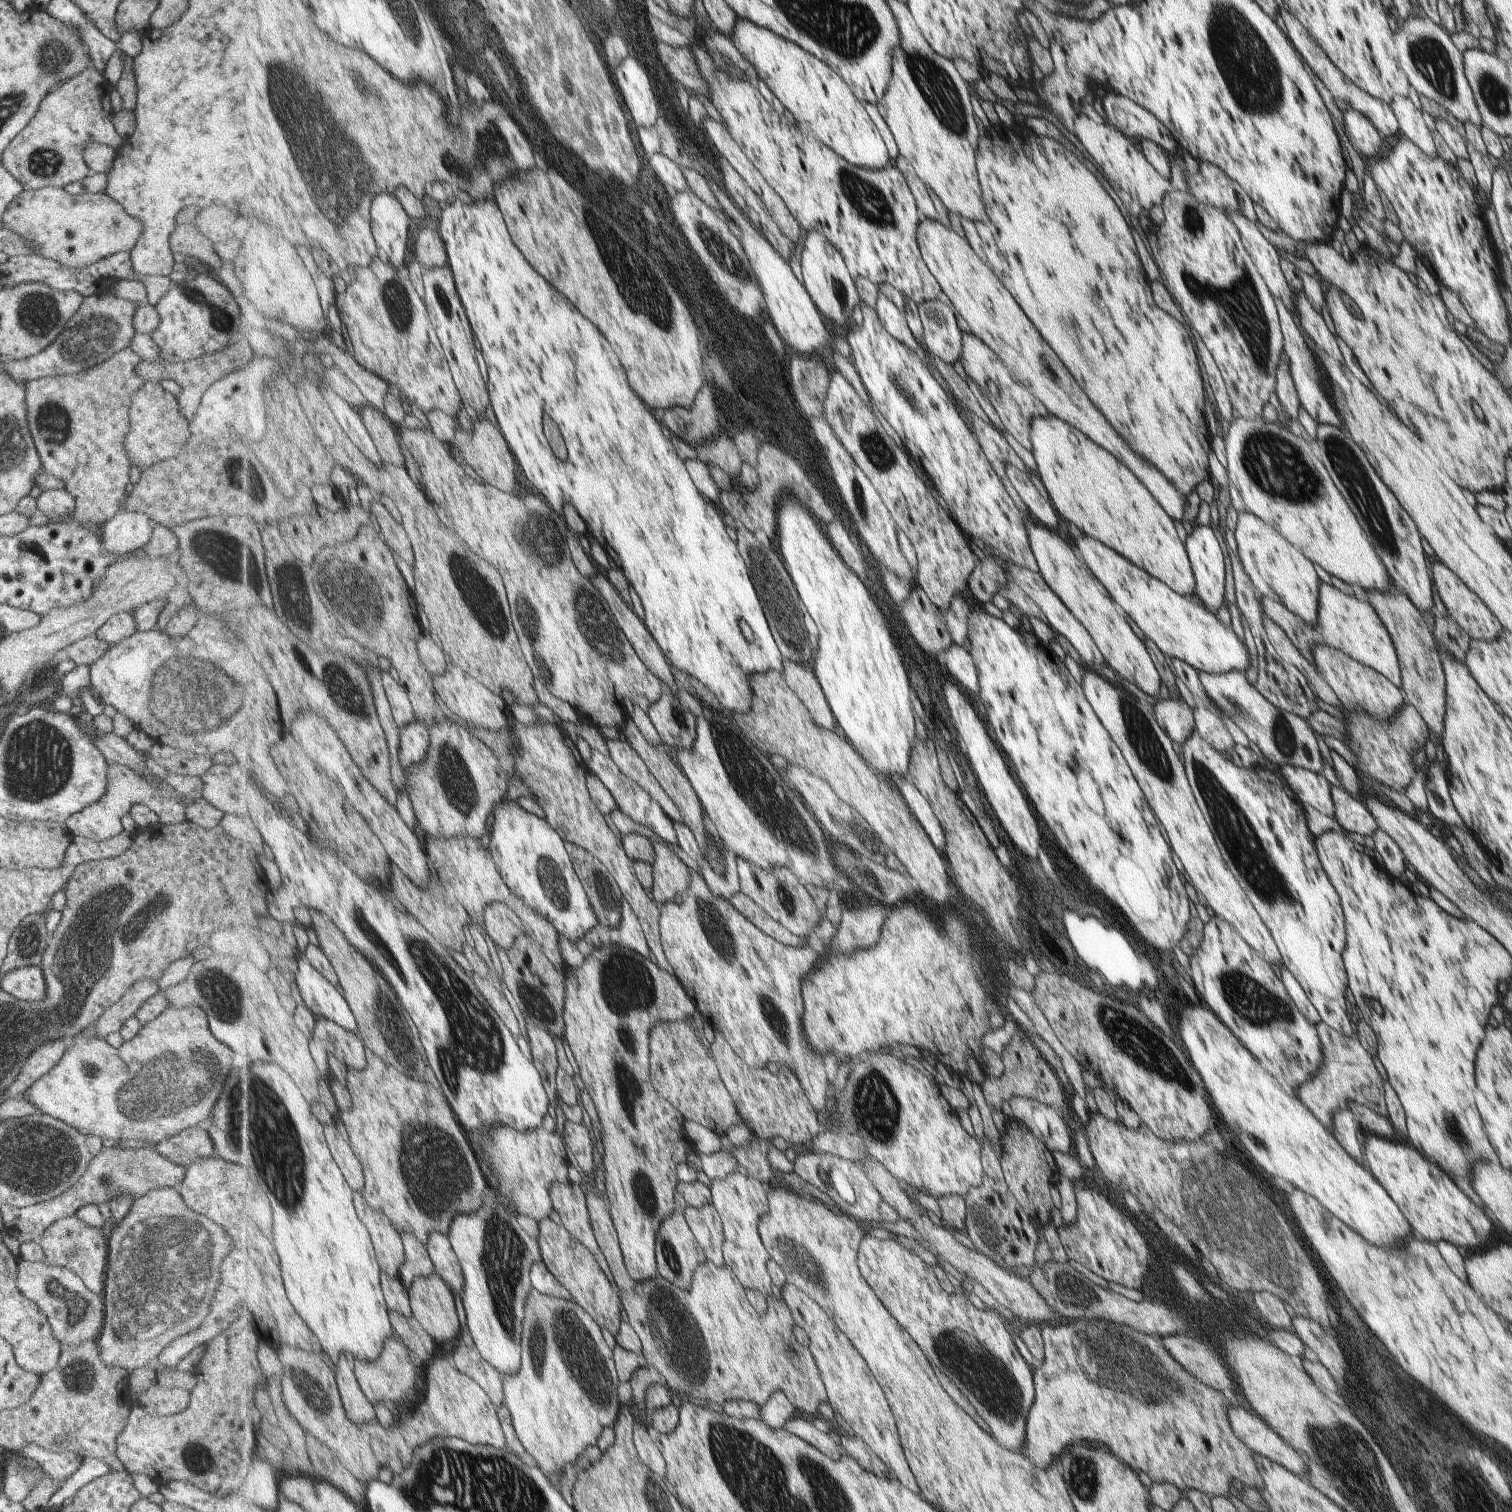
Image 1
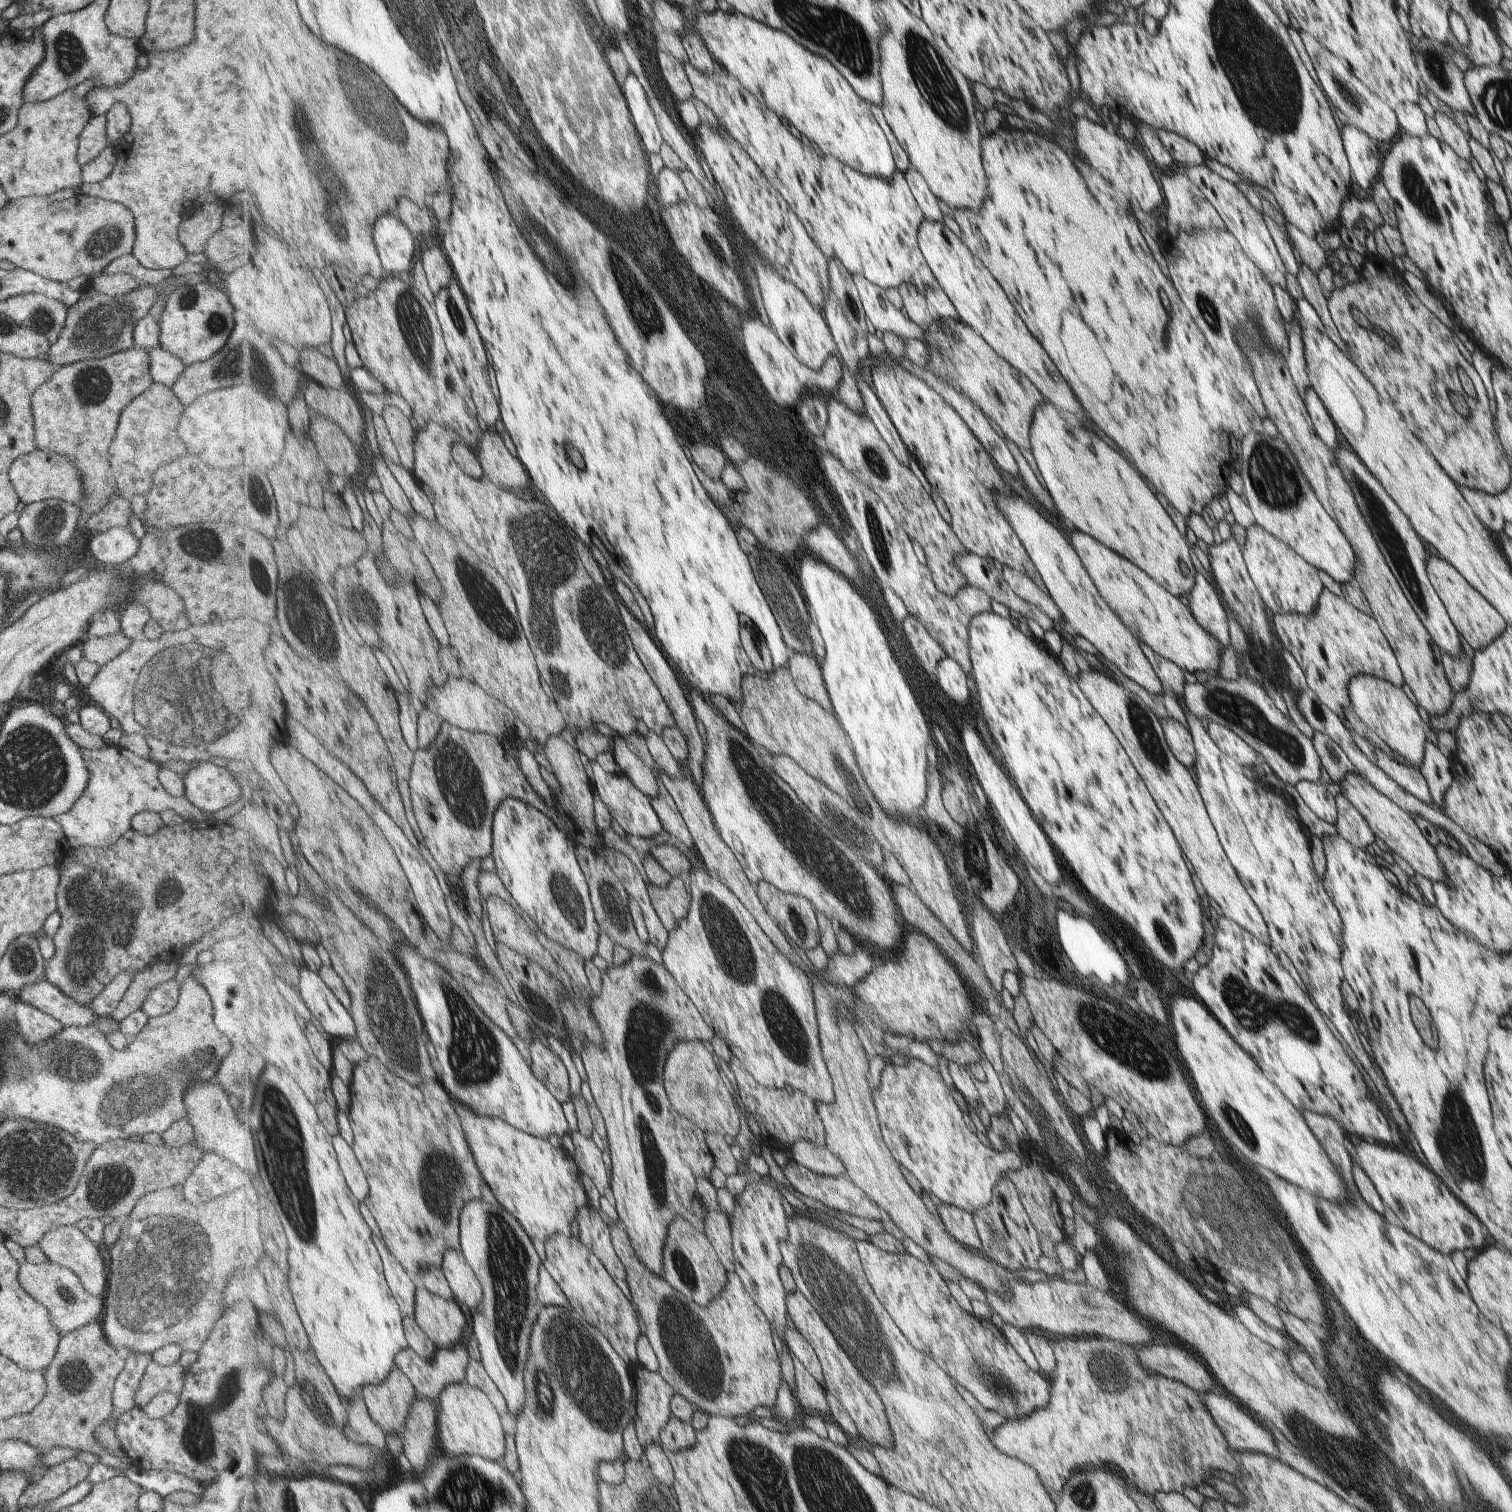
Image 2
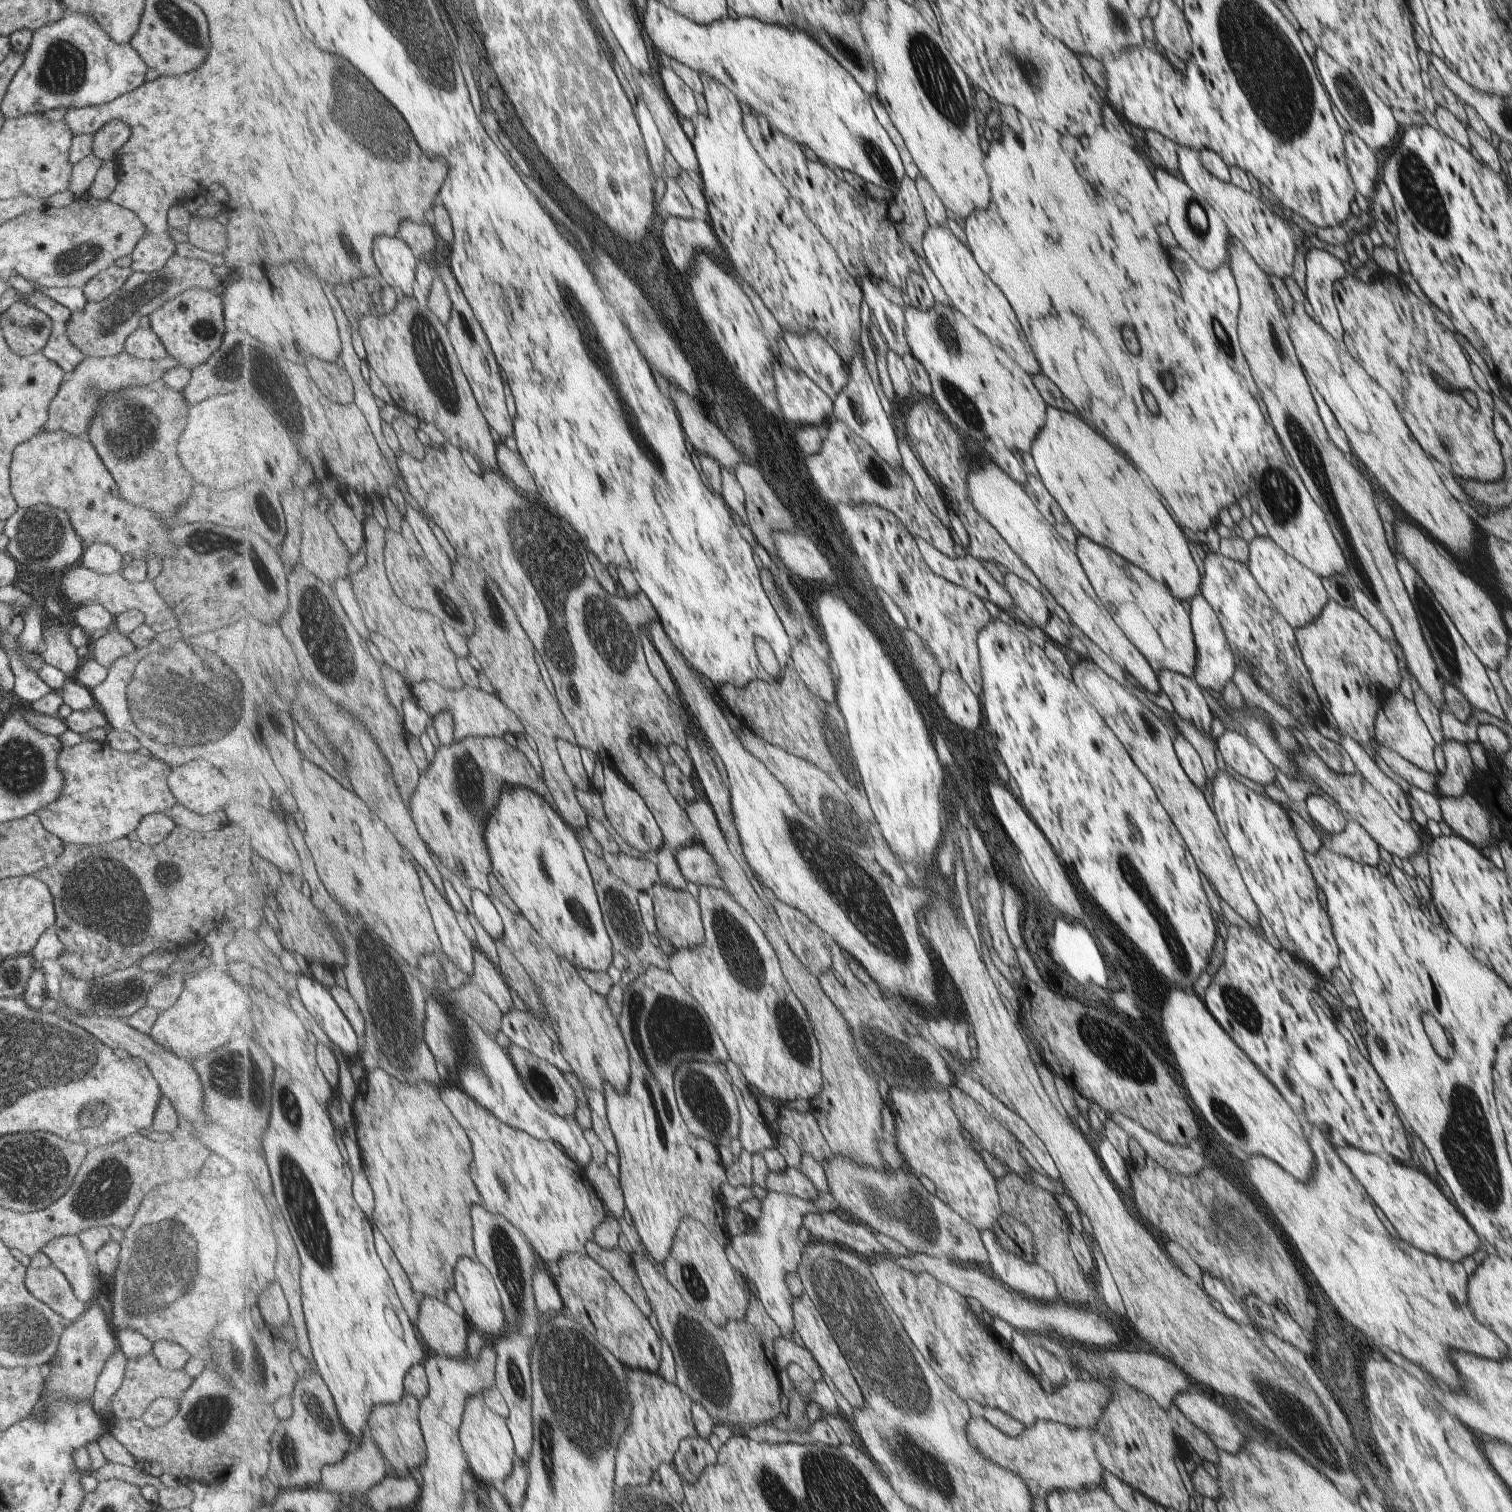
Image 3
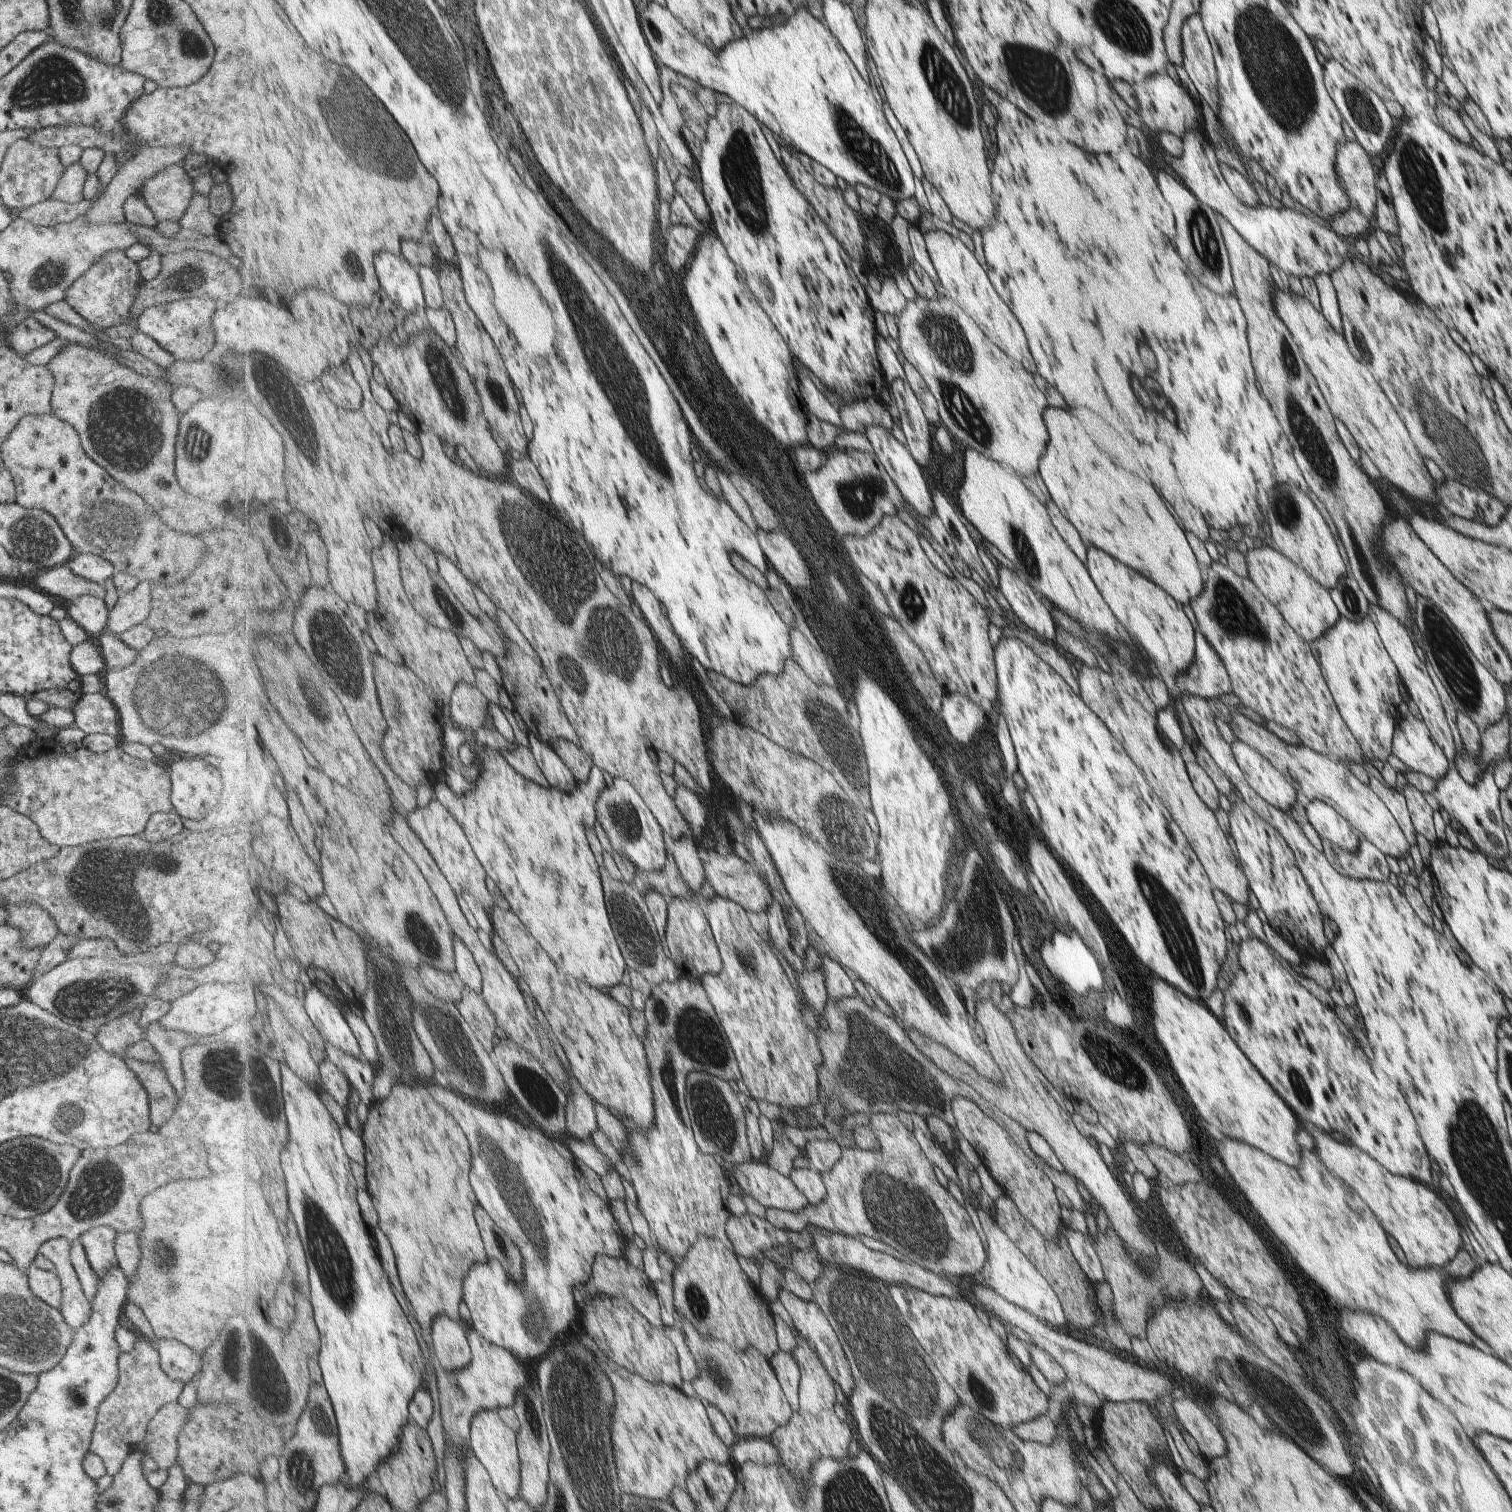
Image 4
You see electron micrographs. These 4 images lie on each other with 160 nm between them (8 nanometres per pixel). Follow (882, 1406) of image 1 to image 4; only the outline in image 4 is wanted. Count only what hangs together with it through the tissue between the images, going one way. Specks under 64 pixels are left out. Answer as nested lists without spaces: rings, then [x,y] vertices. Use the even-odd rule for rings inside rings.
[[[787,1288],[779,1289],[778,1298],[791,1316],[794,1327],[803,1337],[806,1338],[806,1340],[812,1345],[812,1348],[816,1350],[820,1356],[820,1360],[824,1362],[825,1368],[827,1368],[828,1372],[832,1374],[832,1378],[837,1382],[837,1384],[841,1384],[842,1391],[850,1396],[854,1390],[854,1379],[851,1366],[837,1332],[831,1325],[831,1322],[829,1322],[829,1318],[827,1318],[823,1313],[823,1310],[814,1301],[806,1302],[805,1300],[799,1299]]]

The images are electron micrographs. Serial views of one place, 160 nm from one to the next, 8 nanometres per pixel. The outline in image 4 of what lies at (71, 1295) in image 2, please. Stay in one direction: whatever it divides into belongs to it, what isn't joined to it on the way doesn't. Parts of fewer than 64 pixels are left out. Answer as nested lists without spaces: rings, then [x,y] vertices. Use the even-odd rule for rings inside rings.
[[[32,1263],[25,1272],[28,1279],[29,1291],[38,1300],[45,1302],[50,1308],[60,1308],[60,1281],[55,1274],[45,1270],[39,1270]]]

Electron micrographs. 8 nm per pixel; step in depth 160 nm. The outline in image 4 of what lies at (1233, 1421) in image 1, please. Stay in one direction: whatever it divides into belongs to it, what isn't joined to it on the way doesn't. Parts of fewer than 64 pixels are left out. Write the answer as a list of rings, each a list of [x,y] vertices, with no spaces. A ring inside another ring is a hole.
[[[1180,1394],[1175,1395],[1170,1416],[1179,1430],[1185,1430],[1195,1440],[1205,1460],[1225,1454],[1225,1440],[1219,1428],[1209,1422],[1203,1410],[1189,1398]]]

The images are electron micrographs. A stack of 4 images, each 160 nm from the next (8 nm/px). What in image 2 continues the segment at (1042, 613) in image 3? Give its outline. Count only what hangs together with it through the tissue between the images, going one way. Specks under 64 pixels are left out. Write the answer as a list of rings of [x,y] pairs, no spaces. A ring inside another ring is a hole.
[[[1004,566],[1002,567],[1002,577],[1009,585],[1009,588],[1021,598],[1021,600],[1042,610],[1051,620],[1060,620],[1060,612],[1053,604],[1051,597],[1047,592],[1042,593],[1039,588],[1037,588],[1037,585],[1033,584],[1030,578],[1027,578],[1026,574]]]

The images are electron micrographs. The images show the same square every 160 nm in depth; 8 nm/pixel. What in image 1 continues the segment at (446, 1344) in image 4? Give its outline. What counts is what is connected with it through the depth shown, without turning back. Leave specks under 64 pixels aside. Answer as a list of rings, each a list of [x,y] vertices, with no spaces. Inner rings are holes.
[[[437,1272],[430,1277],[419,1277],[409,1292],[414,1317],[438,1345],[449,1344],[459,1336],[461,1322],[455,1308],[455,1296]]]

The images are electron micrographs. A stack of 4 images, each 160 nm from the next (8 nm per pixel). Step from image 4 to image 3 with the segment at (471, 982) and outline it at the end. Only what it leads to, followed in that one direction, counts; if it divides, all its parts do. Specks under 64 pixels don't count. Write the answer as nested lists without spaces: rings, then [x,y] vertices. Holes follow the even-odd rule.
[[[412,858],[412,861],[417,868],[419,878],[421,878],[423,894],[425,894],[427,906],[429,906],[437,928],[444,957],[454,963],[464,975],[468,976],[468,979],[472,979],[473,970],[475,970],[475,945],[469,942],[469,938],[461,930],[457,916],[455,916],[455,910],[451,908],[451,904],[445,898],[442,890],[435,886],[431,876],[425,872],[425,868],[415,858]]]

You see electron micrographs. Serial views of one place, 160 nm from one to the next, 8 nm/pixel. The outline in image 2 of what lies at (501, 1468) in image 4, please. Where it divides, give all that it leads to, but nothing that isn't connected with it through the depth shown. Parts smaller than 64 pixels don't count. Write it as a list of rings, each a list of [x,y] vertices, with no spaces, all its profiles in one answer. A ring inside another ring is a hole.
[[[471,1383],[449,1385],[440,1396],[442,1409],[438,1416],[440,1442],[445,1454],[455,1457],[475,1455],[503,1463],[508,1450],[505,1428],[499,1410],[489,1396]]]

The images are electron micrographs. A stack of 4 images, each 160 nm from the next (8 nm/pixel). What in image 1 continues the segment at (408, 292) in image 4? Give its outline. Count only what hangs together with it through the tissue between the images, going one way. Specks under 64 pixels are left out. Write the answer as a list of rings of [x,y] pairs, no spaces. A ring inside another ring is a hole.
[[[381,193],[373,203],[373,230],[380,254],[404,269],[409,244],[409,215],[392,193]]]

